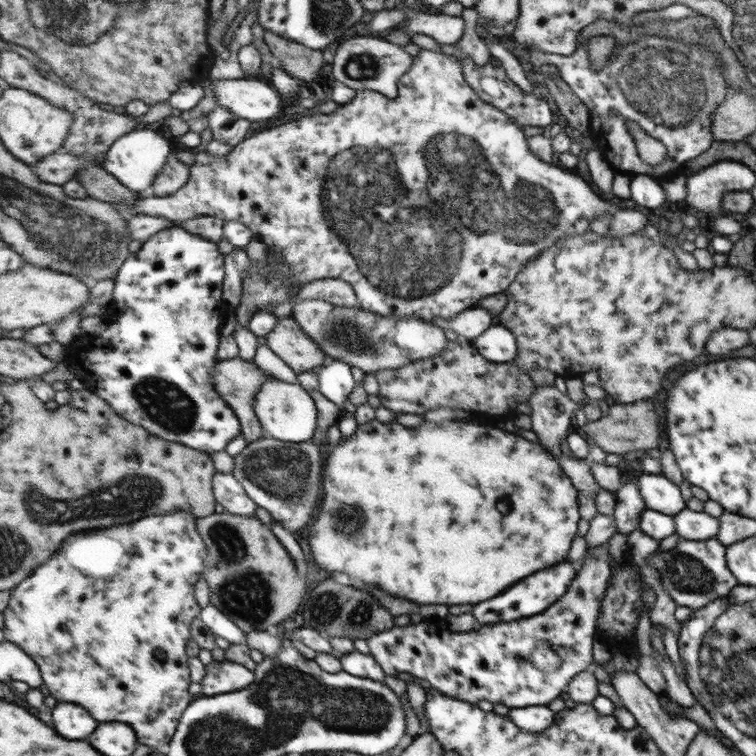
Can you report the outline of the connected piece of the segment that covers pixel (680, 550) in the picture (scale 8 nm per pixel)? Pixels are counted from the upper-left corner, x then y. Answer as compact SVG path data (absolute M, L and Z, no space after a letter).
M717 538L708 540L681 539L677 542L675 548L668 550L657 556L656 568L660 571L660 578L664 590L670 594L677 606L686 606L693 610L698 610L715 601L717 598L724 598L739 585L737 578L732 574L730 567L727 565L727 546L721 543Z

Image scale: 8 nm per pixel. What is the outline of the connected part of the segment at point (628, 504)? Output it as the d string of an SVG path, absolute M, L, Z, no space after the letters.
M638 482L626 483L618 488L614 494L614 523L618 526L619 533L630 534L639 529L642 511L647 508L644 499L640 496Z

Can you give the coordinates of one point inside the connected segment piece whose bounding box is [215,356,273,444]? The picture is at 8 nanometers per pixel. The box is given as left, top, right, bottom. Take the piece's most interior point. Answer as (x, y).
(239, 380)

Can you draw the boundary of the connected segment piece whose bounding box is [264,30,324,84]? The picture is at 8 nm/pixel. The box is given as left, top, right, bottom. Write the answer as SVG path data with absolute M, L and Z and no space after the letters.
M264 31L264 40L279 67L290 76L310 84L322 66L321 50L310 49L303 44L282 38L272 31Z

